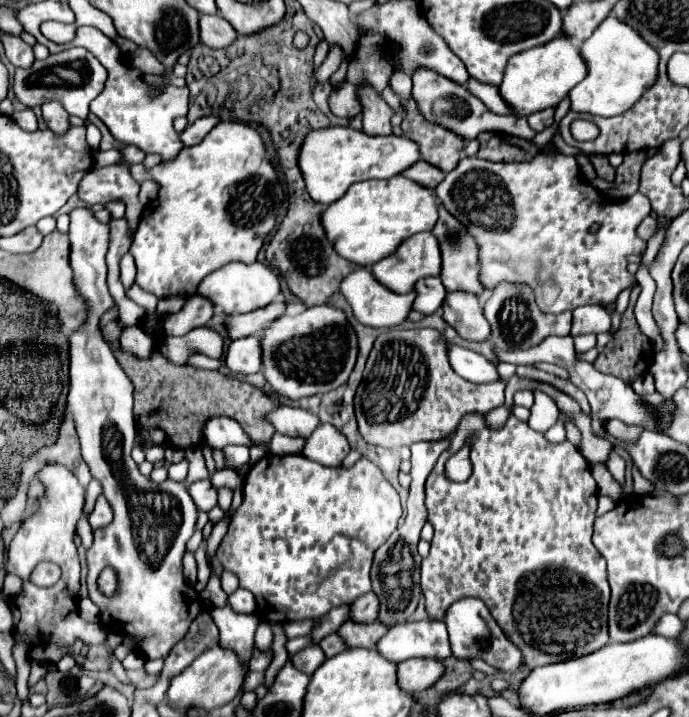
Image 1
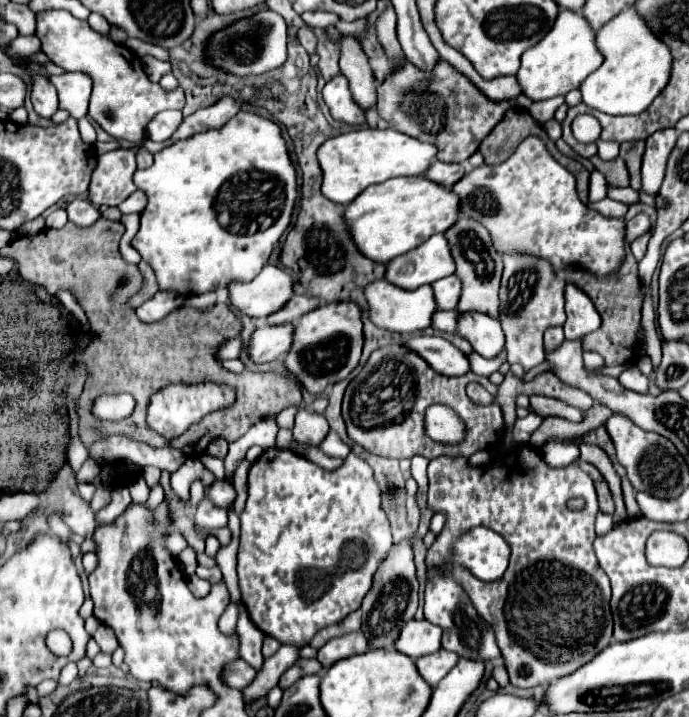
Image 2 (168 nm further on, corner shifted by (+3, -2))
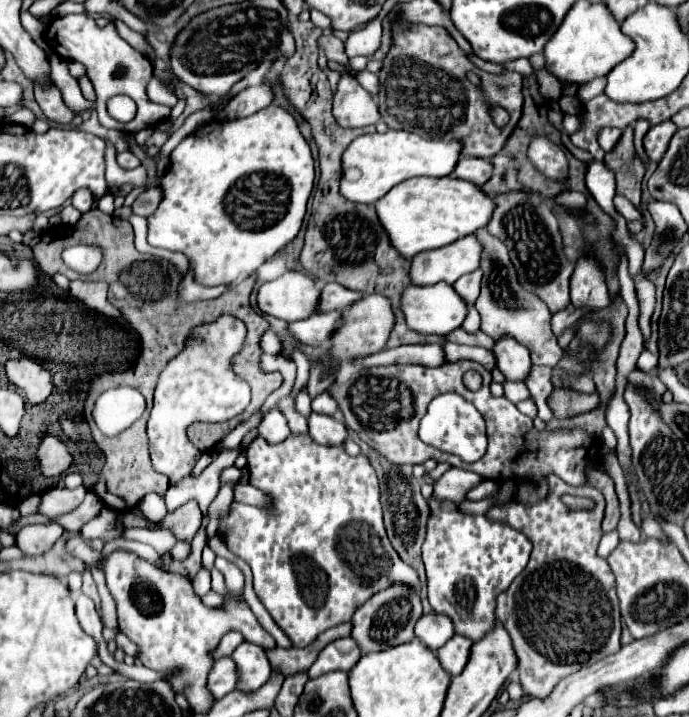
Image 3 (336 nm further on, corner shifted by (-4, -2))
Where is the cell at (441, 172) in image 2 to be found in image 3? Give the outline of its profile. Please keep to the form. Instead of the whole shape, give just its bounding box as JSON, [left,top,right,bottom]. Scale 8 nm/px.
[453,158,493,186]

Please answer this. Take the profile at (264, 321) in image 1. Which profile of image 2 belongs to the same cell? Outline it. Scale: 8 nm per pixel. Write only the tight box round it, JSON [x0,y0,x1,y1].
[266,296,320,326]

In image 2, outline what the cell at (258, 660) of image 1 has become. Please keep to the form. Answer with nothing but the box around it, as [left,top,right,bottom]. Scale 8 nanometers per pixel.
[222,660,258,688]

